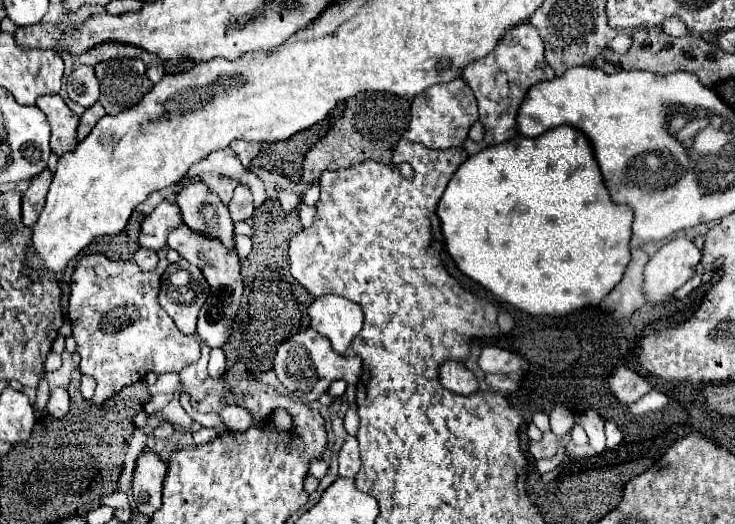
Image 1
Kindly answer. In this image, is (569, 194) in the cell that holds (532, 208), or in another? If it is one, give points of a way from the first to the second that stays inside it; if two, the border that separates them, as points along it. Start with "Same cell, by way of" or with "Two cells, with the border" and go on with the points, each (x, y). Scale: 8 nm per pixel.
Same cell, by way of (549, 198)

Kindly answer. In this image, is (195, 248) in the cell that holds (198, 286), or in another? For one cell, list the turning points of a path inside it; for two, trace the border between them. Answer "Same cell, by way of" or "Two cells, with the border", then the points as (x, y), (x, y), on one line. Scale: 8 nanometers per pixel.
Two cells, with the border (181, 258), (199, 267), (210, 286), (209, 297), (206, 299), (198, 315), (197, 334)

